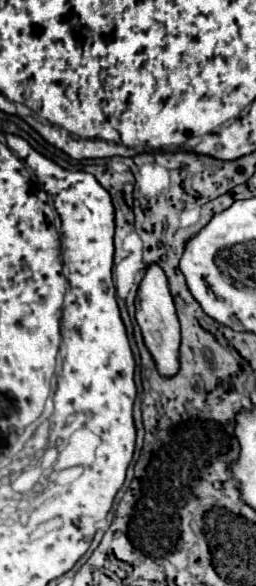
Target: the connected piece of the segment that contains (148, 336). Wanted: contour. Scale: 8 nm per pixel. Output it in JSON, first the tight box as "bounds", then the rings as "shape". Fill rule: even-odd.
{"bounds":[136,264,180,378],"shape":[[[156,264],[148,266],[146,276],[140,284],[140,290],[138,290],[138,296],[136,296],[136,322],[142,330],[144,344],[154,358],[158,374],[164,376],[164,378],[176,376],[178,370],[180,370],[180,324],[178,324],[172,294],[168,290],[166,276],[160,270],[160,266],[156,266]]]}

